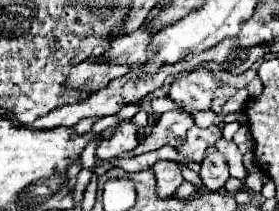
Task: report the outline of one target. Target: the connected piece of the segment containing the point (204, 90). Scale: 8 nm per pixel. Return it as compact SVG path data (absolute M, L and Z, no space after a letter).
M192 71L184 77L178 77L176 83L172 83L168 97L178 105L180 111L188 113L192 117L194 111L210 111L212 99L216 91L216 77L214 71Z

